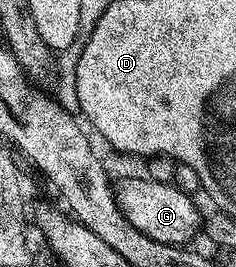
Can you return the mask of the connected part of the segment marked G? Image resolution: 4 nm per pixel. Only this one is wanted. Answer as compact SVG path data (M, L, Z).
M124 181L117 184L114 189L116 201L120 205L121 211L126 215L142 235L154 239L163 245L174 245L184 247L195 233L199 234L202 229L202 213L189 194L176 188L172 183L163 181Z

